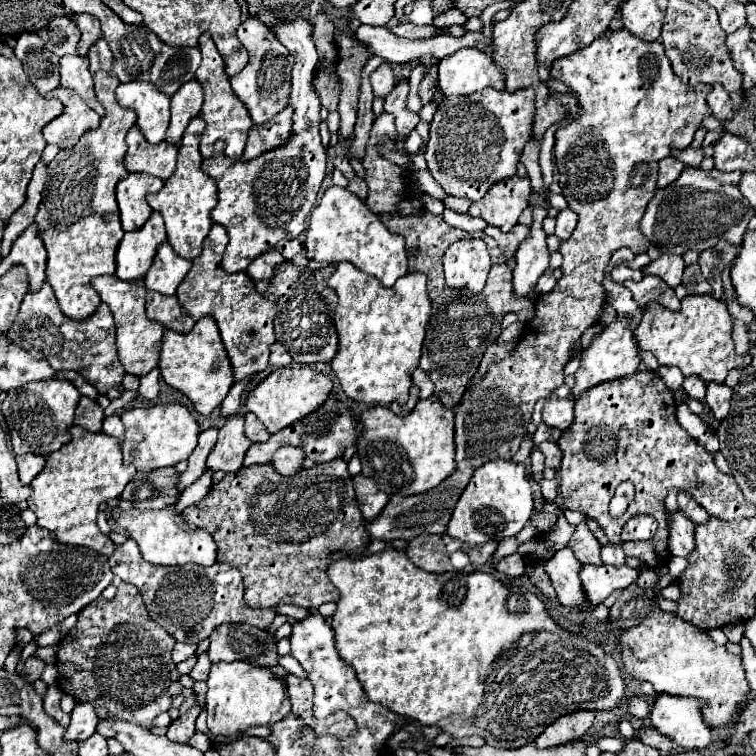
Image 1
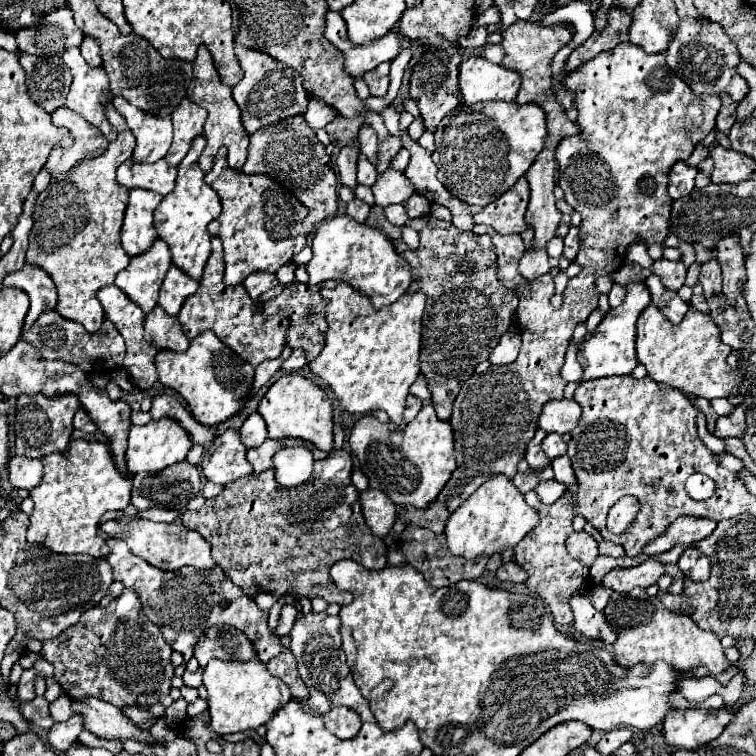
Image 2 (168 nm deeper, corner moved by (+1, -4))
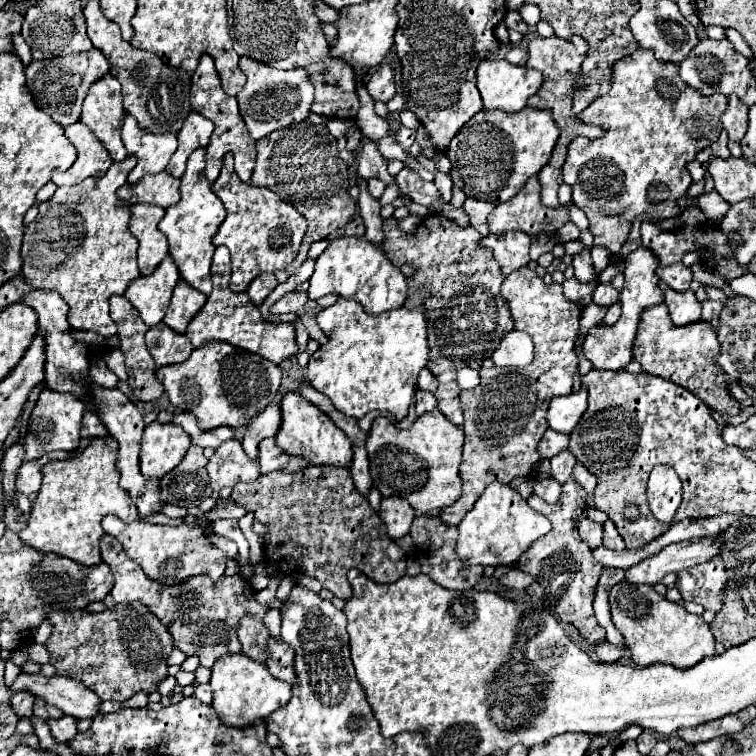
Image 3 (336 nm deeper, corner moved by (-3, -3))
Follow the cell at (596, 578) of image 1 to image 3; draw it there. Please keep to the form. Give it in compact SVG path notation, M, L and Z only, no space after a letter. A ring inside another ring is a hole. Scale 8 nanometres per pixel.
M719 534L703 536L699 542L677 542L661 550L659 554L631 566L627 570L627 580L633 584L657 584L669 572L679 572L715 558L723 548L723 538Z

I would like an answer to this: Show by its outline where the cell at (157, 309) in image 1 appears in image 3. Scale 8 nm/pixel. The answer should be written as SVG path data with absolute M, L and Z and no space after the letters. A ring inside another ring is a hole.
M163 322L149 328L149 332L145 334L145 342L155 360L155 368L183 362L193 352L189 338L185 334L169 330L169 326L165 326Z

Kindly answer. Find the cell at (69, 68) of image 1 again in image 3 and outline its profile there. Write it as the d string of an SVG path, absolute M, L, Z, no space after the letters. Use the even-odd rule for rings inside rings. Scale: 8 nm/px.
M105 74L97 80L83 102L81 122L93 130L97 140L107 148L113 162L121 162L127 158L127 150L121 142L121 126L123 126L123 100L121 86L111 74Z

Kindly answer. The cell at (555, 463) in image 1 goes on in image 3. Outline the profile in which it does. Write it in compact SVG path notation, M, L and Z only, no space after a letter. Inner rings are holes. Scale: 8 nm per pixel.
M581 462L575 464L575 468L573 468L573 478L587 490L587 494L593 494L595 486L597 486L597 480L595 480L595 476L593 476Z

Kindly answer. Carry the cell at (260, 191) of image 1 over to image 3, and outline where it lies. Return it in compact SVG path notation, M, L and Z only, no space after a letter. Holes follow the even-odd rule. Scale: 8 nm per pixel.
M231 154L223 158L223 170L213 184L213 192L223 200L227 210L227 218L219 226L213 244L225 244L231 252L233 292L245 292L251 280L259 274L285 270L287 264L295 260L303 234L307 232L307 220L269 188L257 188L249 182L241 182L233 170Z

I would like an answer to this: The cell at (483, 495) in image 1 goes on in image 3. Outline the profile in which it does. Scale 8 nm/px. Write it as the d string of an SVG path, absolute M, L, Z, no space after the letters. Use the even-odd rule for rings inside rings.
M493 482L485 488L483 496L475 502L473 510L467 512L467 516L457 528L457 554L465 564L511 566L535 540L539 540L551 530L551 522L545 516L531 510L517 490L513 490L507 484Z

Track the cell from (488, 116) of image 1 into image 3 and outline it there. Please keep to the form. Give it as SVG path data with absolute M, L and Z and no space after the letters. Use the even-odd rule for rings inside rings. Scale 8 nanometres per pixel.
M525 108L513 114L503 110L481 110L461 128L447 150L447 158L453 164L451 180L475 200L493 204L507 202L519 194L527 178L539 174L549 162L557 138L559 128L549 110Z

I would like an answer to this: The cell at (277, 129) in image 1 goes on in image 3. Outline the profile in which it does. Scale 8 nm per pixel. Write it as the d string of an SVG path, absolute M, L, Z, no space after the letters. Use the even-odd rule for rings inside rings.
M299 122L297 126L287 126L283 130L271 132L267 138L257 140L257 164L251 176L251 184L265 186L277 196L295 206L299 214L307 220L309 228L303 236L299 254L285 272L291 276L305 260L309 246L317 240L325 240L331 234L345 228L349 220L357 214L357 202L349 196L349 170L339 158L337 138L325 126L313 126L311 122Z

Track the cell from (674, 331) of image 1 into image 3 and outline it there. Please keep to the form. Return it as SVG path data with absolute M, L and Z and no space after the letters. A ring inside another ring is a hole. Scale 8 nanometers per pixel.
M665 304L651 306L641 312L641 320L637 326L635 342L633 342L633 358L641 364L647 374L671 380L697 398L701 398L711 410L719 414L735 416L741 410L741 404L727 392L727 380L723 368L717 364L721 350L717 342L717 334L707 322L695 322L687 326L675 326L665 312Z

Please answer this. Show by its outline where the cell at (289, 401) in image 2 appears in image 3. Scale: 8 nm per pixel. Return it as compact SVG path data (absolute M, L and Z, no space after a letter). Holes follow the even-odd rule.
M289 392L281 400L283 422L281 430L275 436L277 446L291 456L307 458L313 466L351 466L353 460L353 446L351 440L343 430L339 430L333 420L321 412L317 406L307 402L299 392Z

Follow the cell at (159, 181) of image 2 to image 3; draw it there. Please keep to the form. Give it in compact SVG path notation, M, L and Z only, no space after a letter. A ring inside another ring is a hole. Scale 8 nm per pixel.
M167 172L145 176L137 186L121 186L119 200L131 204L153 204L159 208L169 208L179 202L179 180Z

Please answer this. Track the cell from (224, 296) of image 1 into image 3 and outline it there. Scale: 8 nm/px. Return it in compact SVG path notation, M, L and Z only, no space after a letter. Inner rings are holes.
M219 246L213 256L213 266L211 266L211 276L213 276L213 292L207 298L207 304L201 308L201 312L189 322L187 328L187 338L191 340L193 348L201 348L207 342L227 342L231 346L249 350L253 354L259 354L275 364L291 358L293 354L299 352L299 346L295 342L295 328L291 322L287 324L271 324L267 322L259 308L251 304L249 296L245 292L231 292L231 258L228 248Z

